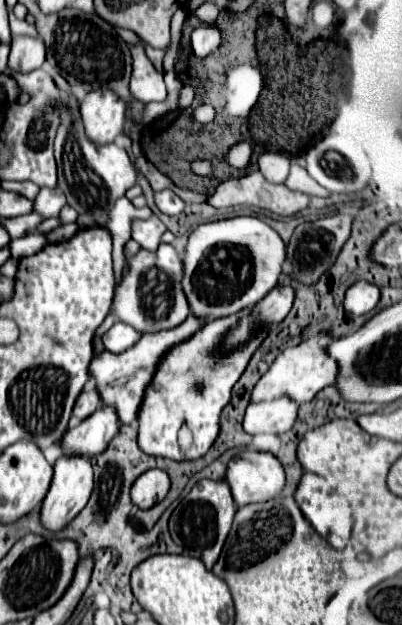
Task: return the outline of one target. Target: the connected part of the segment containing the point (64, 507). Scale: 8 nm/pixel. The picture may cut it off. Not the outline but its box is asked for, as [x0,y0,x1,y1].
[40,455,94,531]

